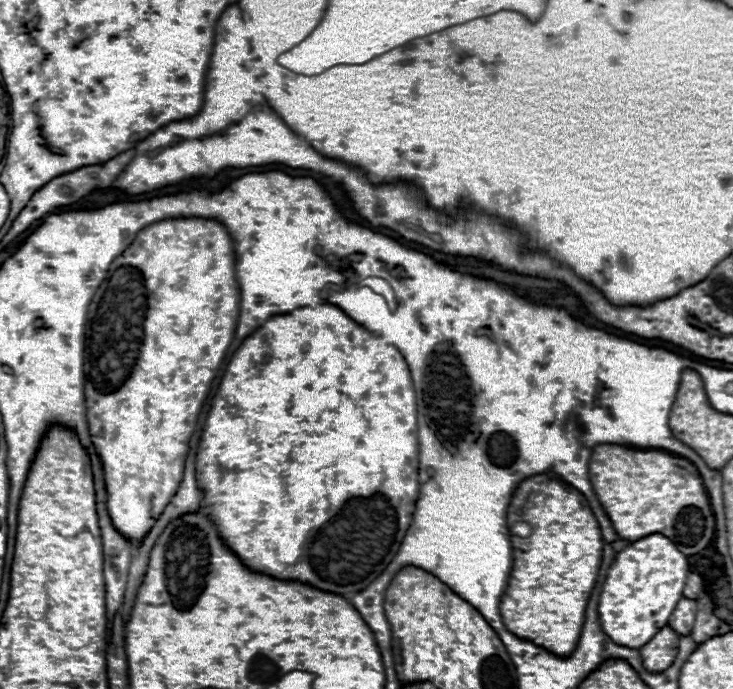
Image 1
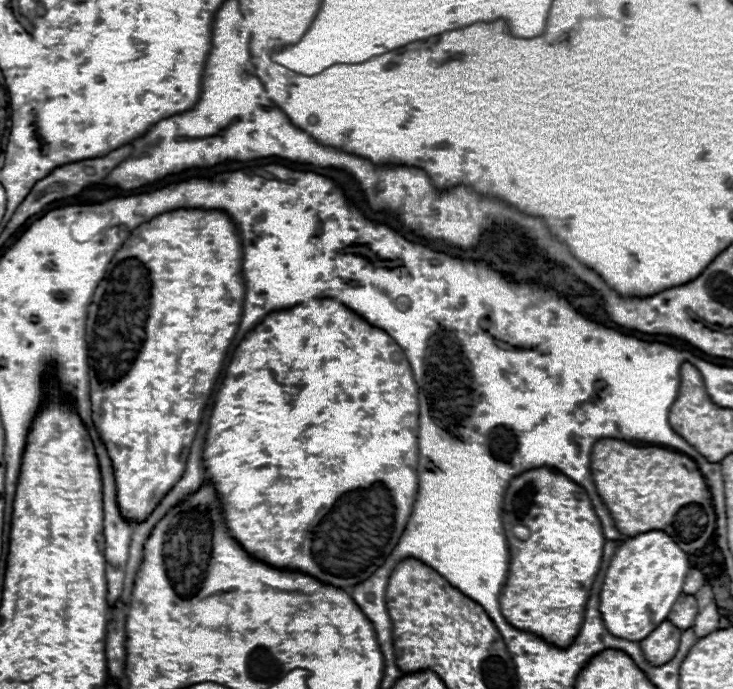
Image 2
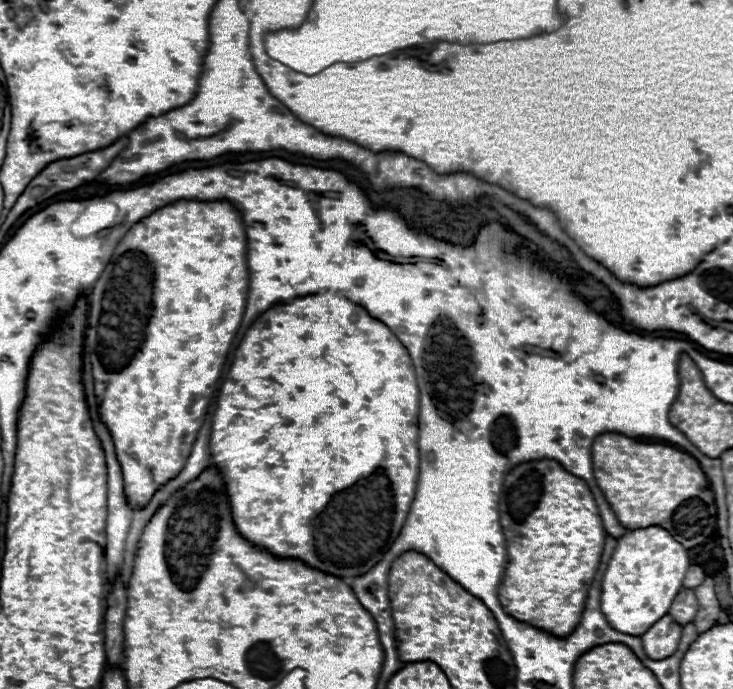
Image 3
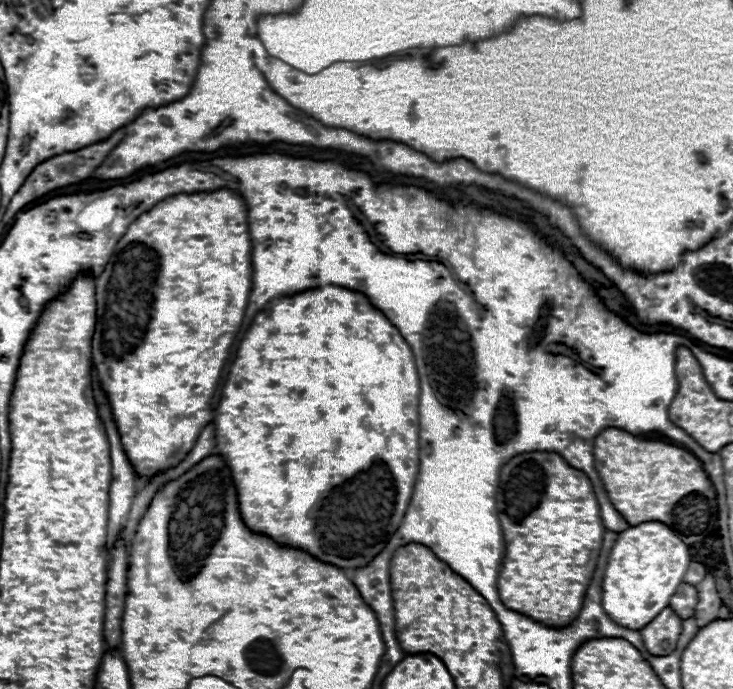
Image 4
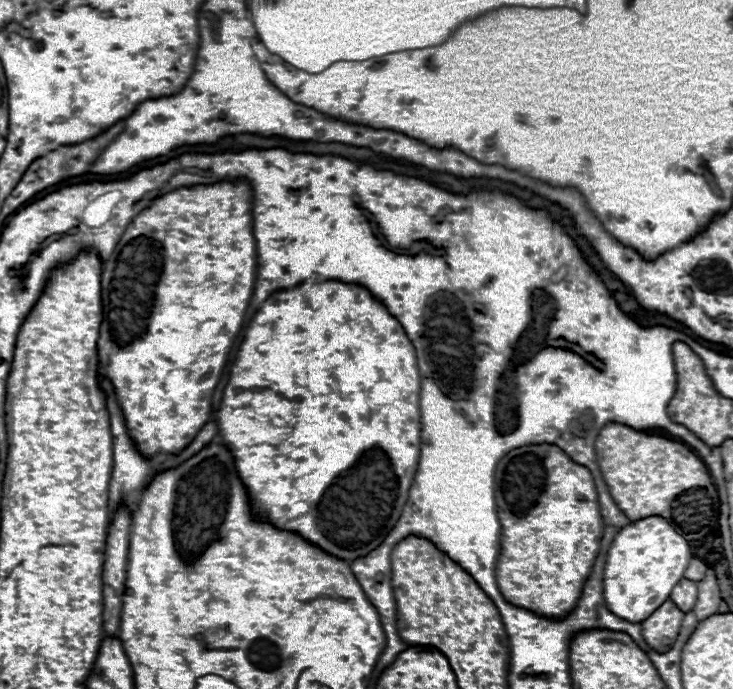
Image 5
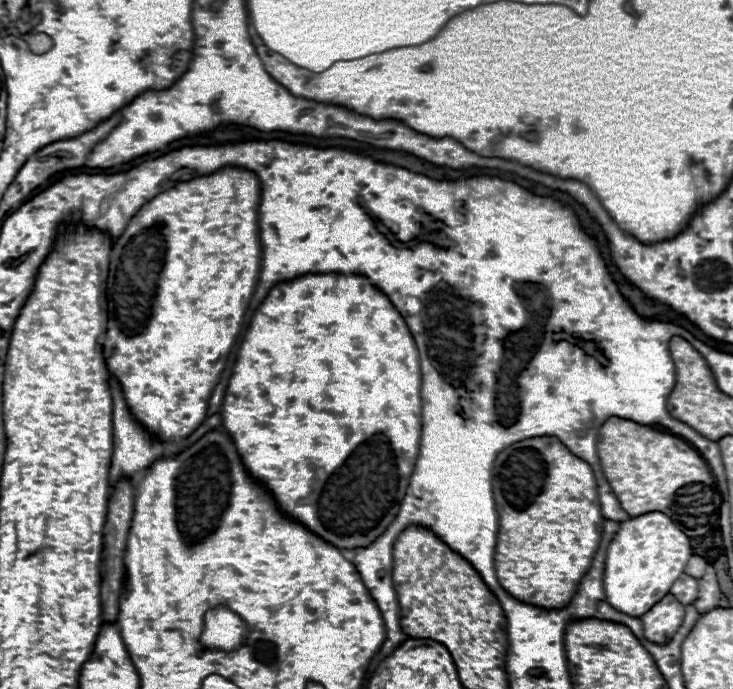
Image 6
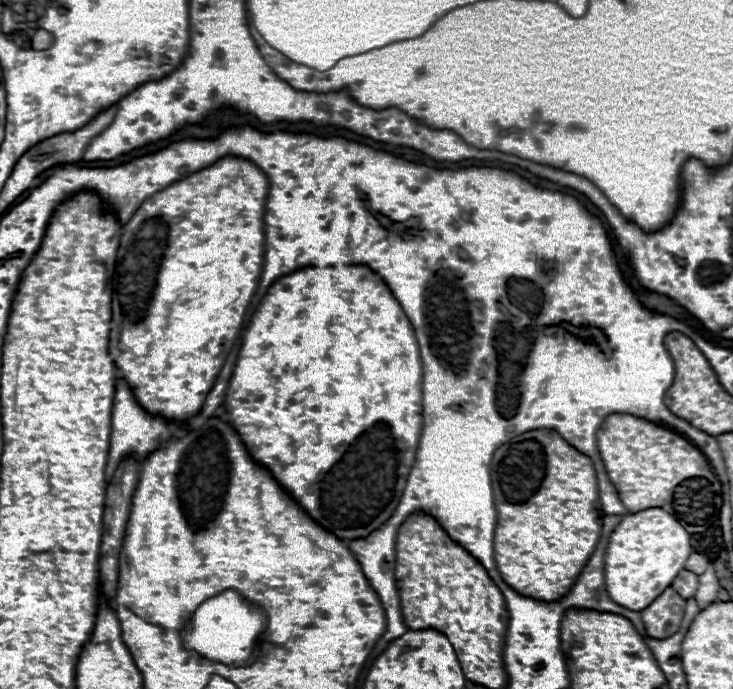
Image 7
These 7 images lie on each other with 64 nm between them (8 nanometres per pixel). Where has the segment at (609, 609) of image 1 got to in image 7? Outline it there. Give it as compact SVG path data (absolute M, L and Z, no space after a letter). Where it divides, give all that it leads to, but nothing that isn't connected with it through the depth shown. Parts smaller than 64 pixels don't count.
M646 508L626 514L610 534L610 542L606 546L606 590L620 606L630 610L644 610L660 596L660 592L664 592L664 588L672 584L690 554L690 534L672 514L664 512L662 508Z

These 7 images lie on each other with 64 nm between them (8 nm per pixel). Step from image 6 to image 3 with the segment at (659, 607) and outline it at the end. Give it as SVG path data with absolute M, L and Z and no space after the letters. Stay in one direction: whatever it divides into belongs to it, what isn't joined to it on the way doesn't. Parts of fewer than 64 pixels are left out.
M664 614L656 624L652 624L652 628L648 628L648 632L644 632L642 636L644 652L652 660L662 660L672 656L678 648L680 632L682 632L682 626L676 624L670 614Z

